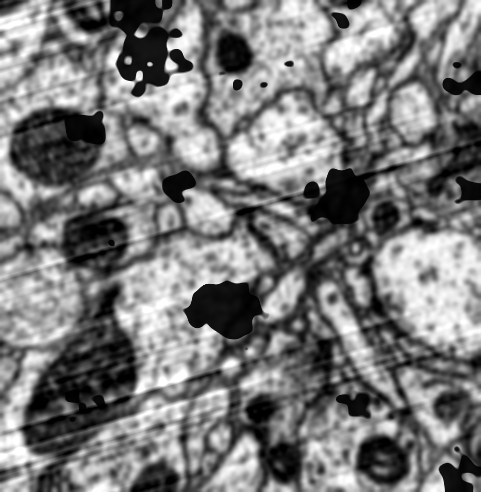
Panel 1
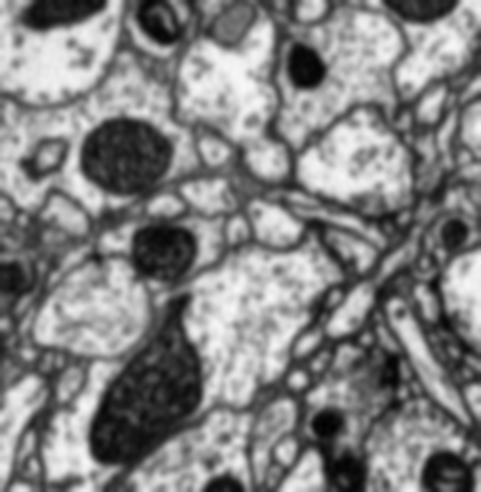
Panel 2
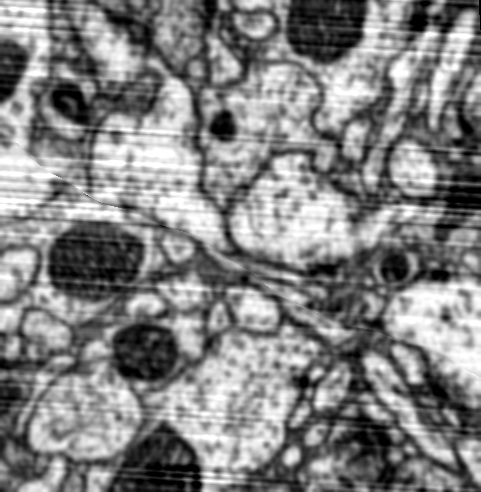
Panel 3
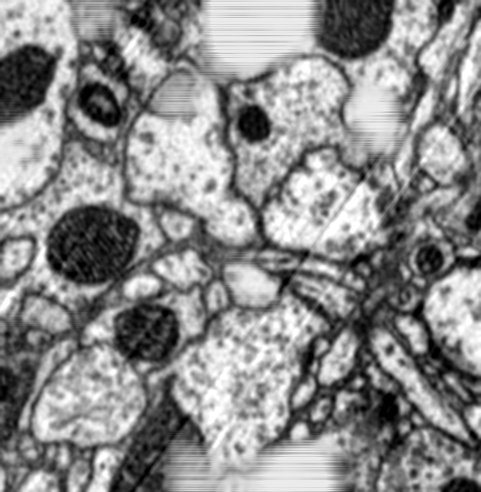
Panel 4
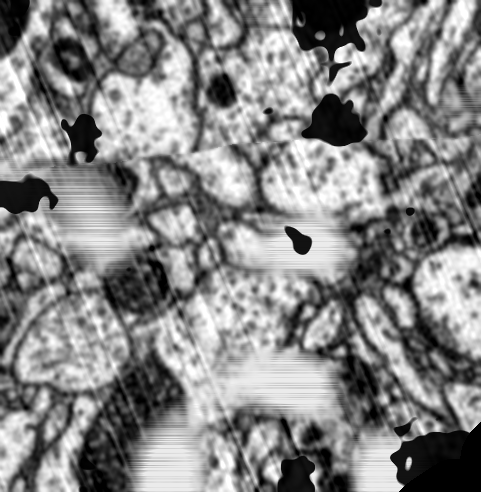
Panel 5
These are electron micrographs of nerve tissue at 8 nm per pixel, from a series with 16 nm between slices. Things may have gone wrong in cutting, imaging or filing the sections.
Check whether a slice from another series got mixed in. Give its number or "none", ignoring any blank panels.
none

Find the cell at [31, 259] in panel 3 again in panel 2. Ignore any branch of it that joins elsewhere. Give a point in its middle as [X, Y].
[51, 154]

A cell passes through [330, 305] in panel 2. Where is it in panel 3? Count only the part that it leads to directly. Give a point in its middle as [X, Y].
[316, 373]

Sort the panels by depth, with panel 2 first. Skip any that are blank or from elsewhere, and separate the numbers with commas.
2, 1, 4, 5, 3

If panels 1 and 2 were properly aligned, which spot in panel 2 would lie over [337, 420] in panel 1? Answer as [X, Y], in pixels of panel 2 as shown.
[402, 435]

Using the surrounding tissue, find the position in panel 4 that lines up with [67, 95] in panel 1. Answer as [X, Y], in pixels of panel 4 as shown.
[95, 191]

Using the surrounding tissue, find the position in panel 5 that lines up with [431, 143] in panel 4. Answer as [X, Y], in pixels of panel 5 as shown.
[396, 124]

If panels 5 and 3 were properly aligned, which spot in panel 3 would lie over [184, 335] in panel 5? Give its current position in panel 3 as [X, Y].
[194, 400]

